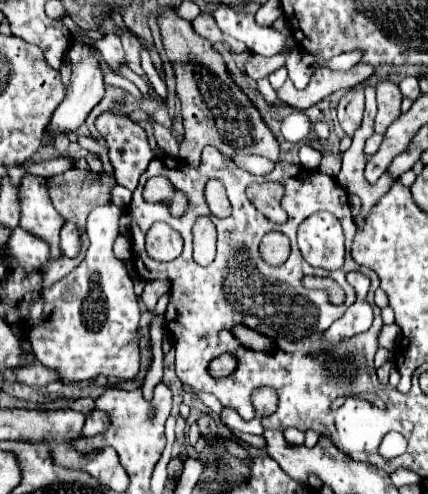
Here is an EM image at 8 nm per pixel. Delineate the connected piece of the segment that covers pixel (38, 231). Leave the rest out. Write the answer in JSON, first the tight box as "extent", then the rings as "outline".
{"extent":[20,176,64,260],"outline":[[[24,176],[22,178],[20,226],[24,230],[32,232],[34,236],[50,242],[52,260],[56,260],[62,254],[60,246],[58,246],[58,234],[60,234],[60,228],[64,226],[64,218],[54,210],[44,184],[46,182],[40,176]]]}

